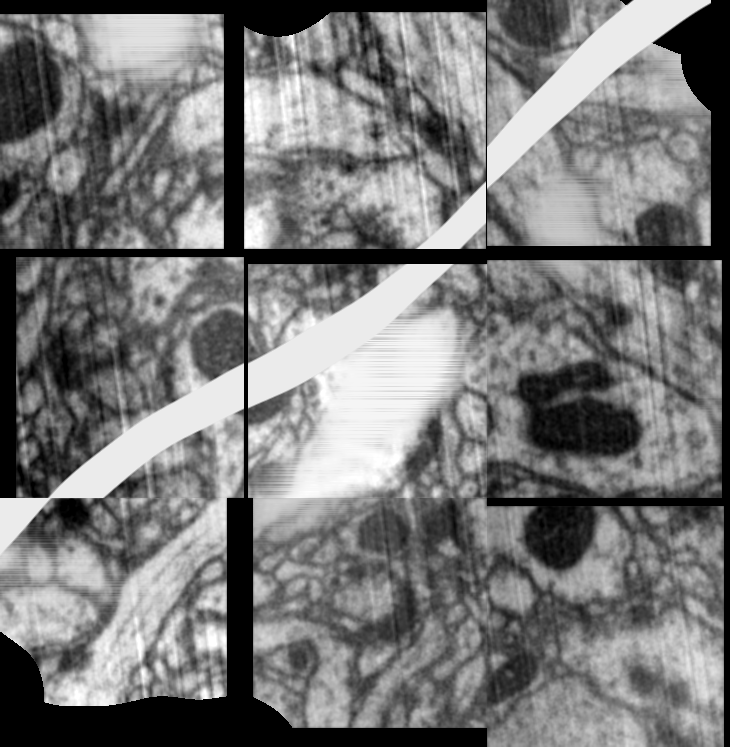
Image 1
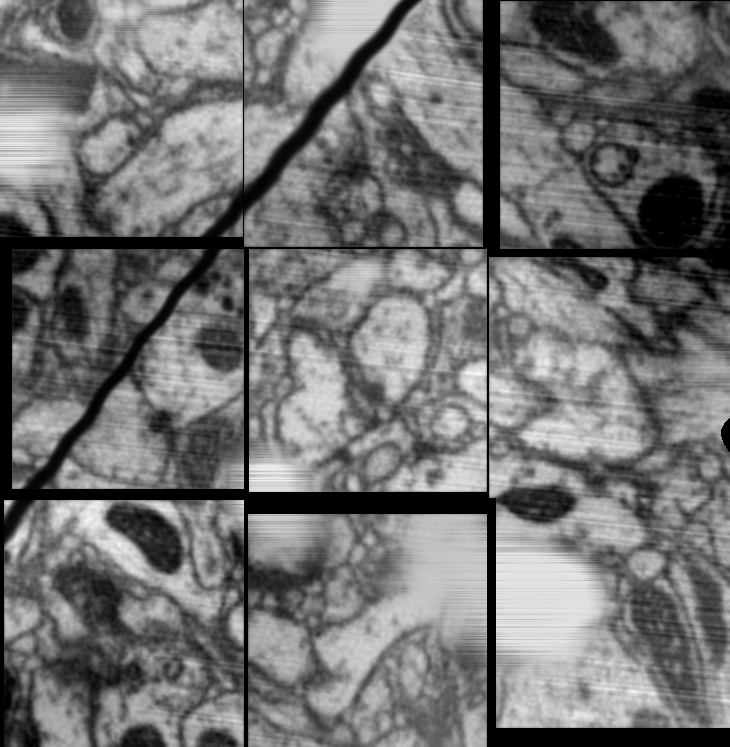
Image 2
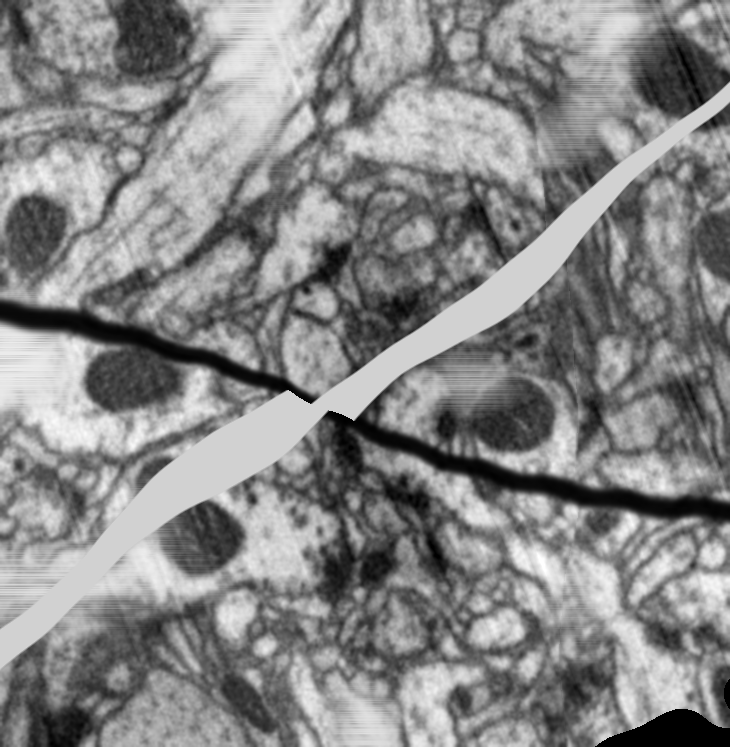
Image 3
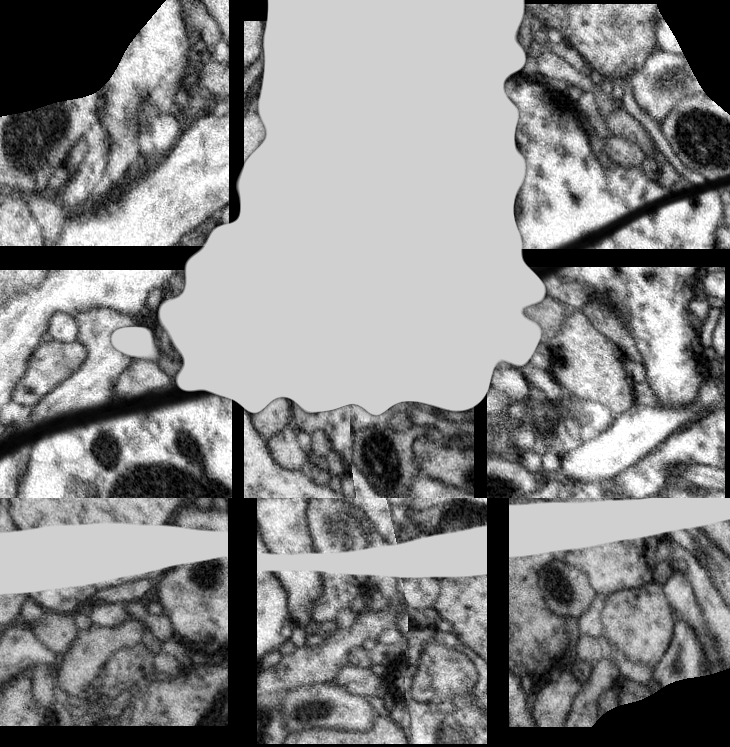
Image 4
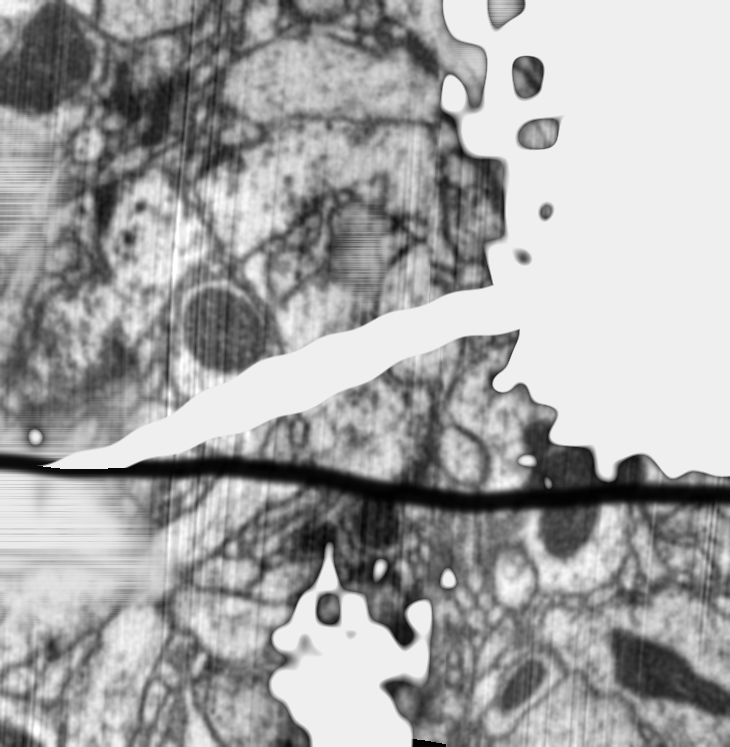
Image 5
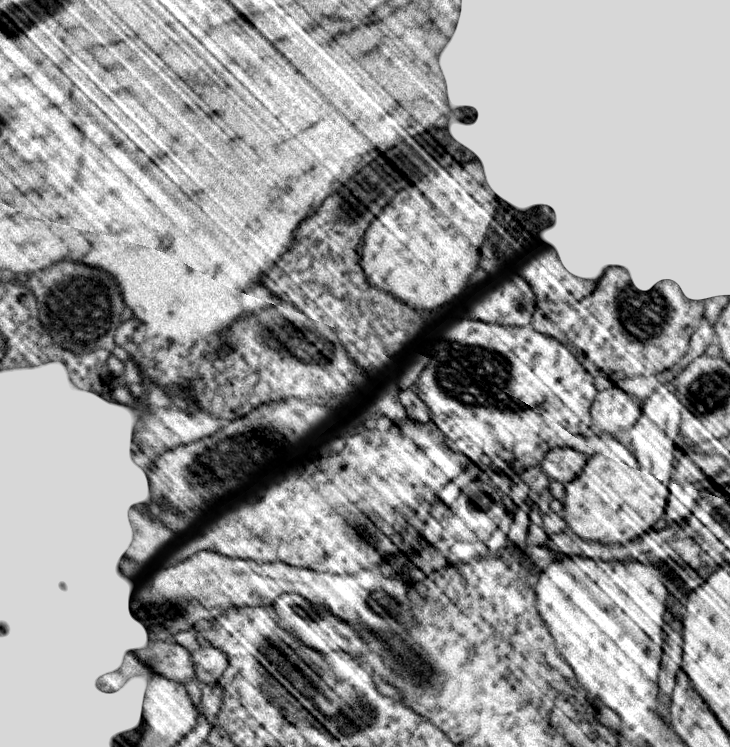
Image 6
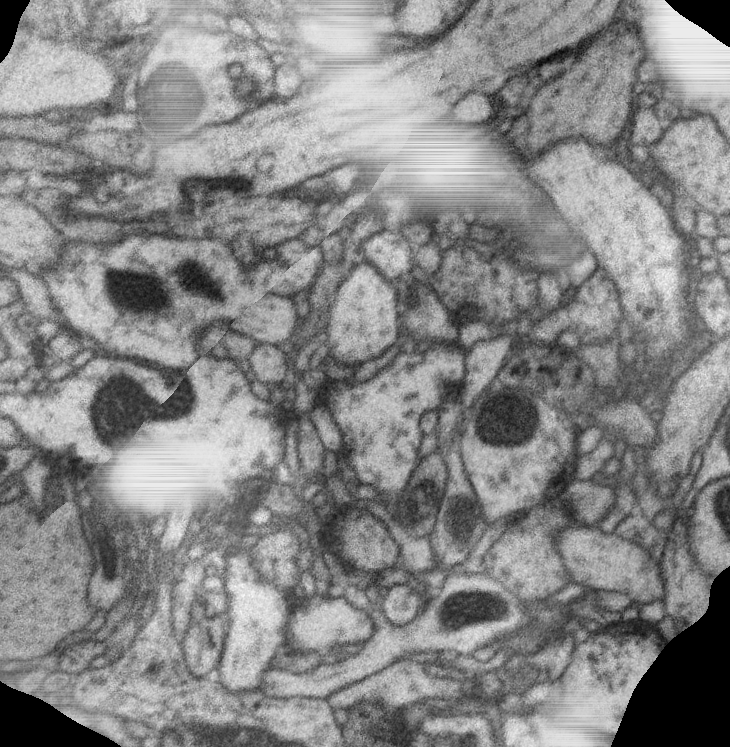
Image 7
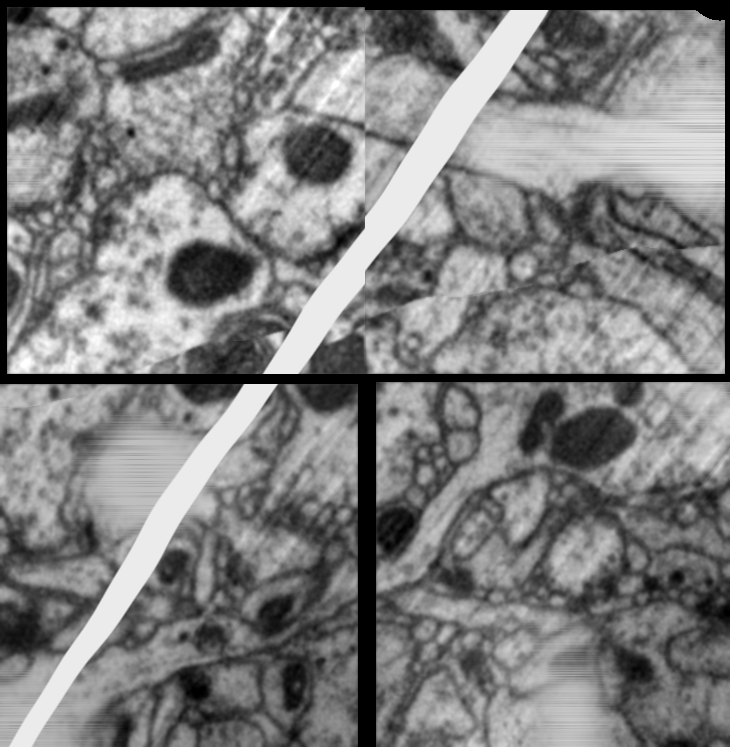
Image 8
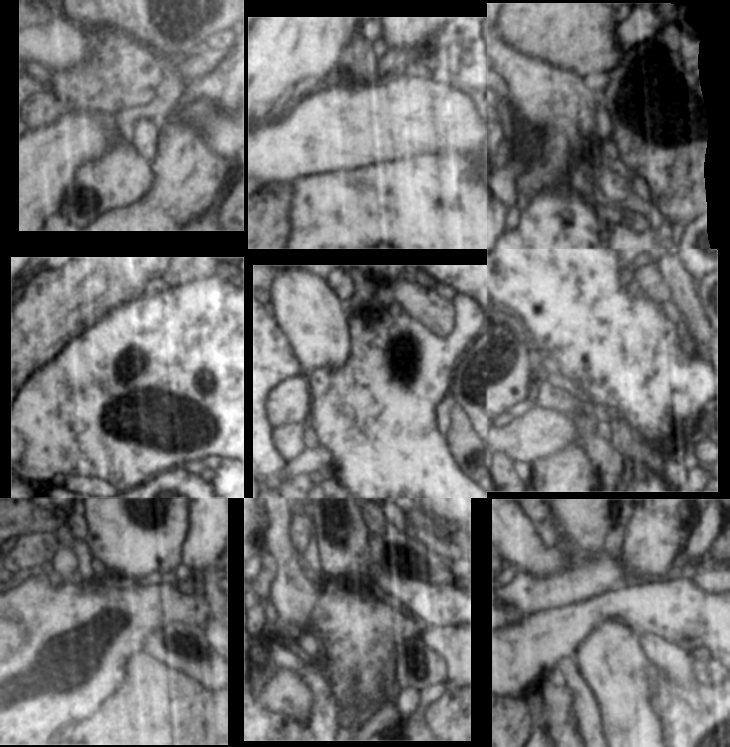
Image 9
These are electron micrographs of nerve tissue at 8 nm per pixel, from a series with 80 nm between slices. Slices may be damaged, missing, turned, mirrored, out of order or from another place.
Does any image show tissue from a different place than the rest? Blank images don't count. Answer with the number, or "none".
6

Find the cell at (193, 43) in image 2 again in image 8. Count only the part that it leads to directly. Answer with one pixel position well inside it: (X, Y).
(126, 19)

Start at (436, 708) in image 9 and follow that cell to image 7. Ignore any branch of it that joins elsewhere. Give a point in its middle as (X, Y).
(264, 742)

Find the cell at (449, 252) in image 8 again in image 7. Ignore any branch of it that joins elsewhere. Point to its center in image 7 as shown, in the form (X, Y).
(365, 321)

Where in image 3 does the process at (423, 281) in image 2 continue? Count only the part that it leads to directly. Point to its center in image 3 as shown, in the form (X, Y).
(317, 298)

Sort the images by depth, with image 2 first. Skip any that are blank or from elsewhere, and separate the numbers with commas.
2, 7, 3, 1, 5, 9, 4, 8

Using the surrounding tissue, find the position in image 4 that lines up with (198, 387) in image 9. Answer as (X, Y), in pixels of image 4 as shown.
(184, 448)

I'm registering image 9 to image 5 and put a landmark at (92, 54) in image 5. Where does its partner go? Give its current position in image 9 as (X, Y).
(611, 89)

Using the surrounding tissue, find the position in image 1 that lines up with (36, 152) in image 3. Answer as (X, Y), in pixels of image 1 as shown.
(669, 155)

